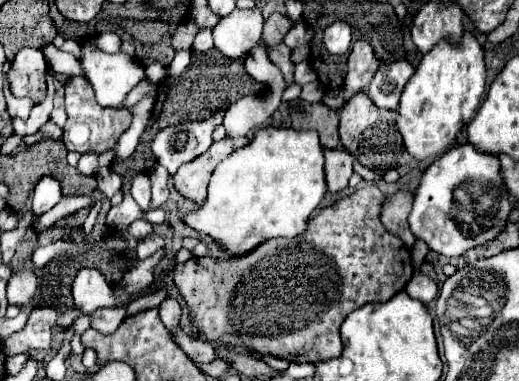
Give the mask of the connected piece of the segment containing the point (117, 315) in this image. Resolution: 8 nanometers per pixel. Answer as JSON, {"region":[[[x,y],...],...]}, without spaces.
{"region":[[[126,303],[124,307],[122,307],[122,305],[120,305],[120,307],[114,307],[114,309],[102,307],[102,309],[92,311],[92,313],[90,313],[90,317],[92,317],[90,327],[96,329],[96,331],[100,331],[100,333],[116,331],[116,327],[122,323],[122,319],[124,319],[126,313],[128,313],[128,305],[130,305],[130,303]]]}

